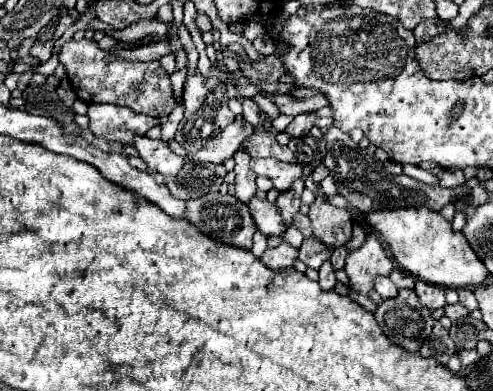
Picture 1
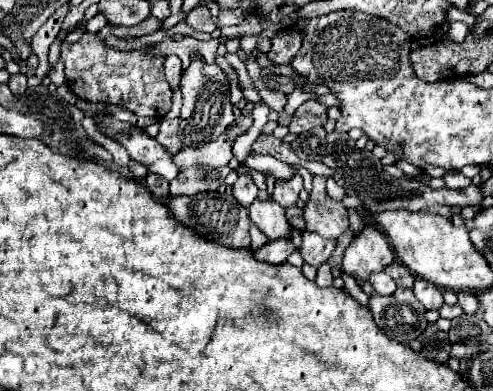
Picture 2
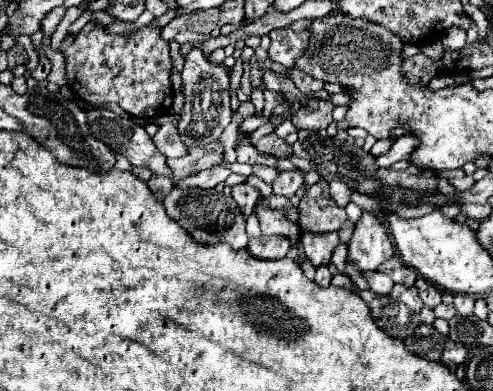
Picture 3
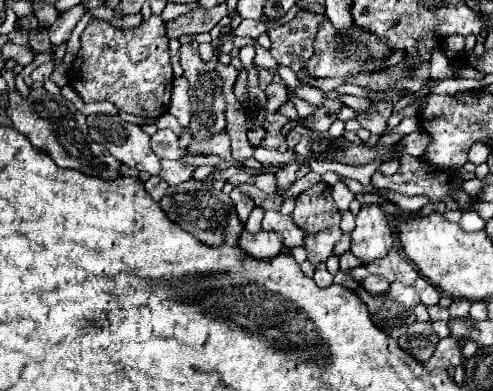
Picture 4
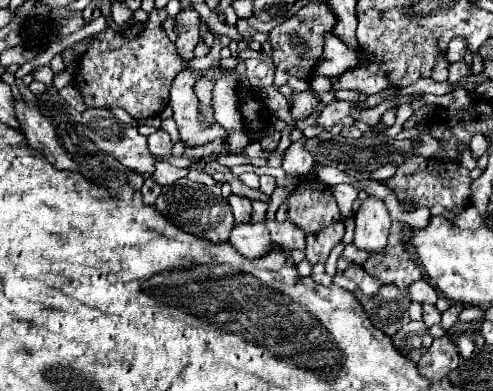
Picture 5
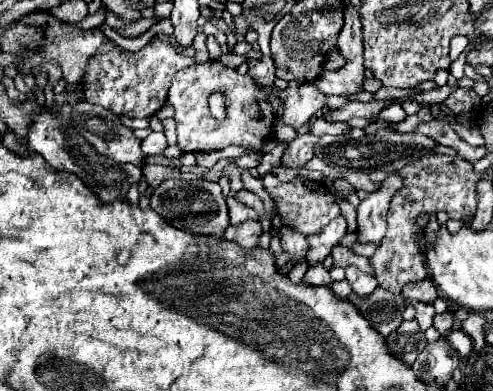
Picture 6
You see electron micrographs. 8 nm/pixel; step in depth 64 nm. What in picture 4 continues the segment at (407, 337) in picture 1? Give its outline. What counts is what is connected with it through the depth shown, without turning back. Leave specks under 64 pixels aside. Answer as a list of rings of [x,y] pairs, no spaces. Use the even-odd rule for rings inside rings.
[[[394,282],[390,290],[380,296],[372,296],[364,288],[358,288],[356,294],[366,302],[372,322],[392,338],[402,336],[408,326],[416,322],[414,308],[420,304],[420,296],[414,286]]]

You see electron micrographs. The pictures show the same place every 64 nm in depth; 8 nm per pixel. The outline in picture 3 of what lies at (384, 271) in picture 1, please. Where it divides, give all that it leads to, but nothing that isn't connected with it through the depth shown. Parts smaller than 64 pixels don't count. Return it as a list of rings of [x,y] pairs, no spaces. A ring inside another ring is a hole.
[[[364,212],[348,242],[348,262],[354,262],[360,272],[376,272],[378,266],[392,256],[394,246],[388,236],[388,224]]]

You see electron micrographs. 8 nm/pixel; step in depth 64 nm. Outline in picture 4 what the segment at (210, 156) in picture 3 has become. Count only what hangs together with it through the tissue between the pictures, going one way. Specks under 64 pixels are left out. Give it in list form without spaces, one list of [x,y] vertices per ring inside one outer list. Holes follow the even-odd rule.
[[[162,160],[160,178],[164,178],[172,186],[172,184],[180,184],[180,182],[190,180],[194,170],[196,170],[196,166],[180,162],[180,160]]]

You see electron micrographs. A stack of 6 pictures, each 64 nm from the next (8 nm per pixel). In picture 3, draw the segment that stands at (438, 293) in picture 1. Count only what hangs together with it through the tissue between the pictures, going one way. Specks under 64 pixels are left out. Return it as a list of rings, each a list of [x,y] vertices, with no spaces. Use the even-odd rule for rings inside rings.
[[[418,278],[418,280],[416,280],[416,288],[418,288],[418,296],[420,296],[420,300],[424,302],[424,306],[436,308],[436,306],[442,302],[442,300],[440,300],[442,292],[440,292],[434,284],[430,284],[428,280]]]

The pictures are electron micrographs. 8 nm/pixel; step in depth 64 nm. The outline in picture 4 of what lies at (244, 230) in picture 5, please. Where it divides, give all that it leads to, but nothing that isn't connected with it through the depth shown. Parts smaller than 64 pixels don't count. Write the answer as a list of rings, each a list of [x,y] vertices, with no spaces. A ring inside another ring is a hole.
[[[244,232],[244,236],[240,238],[240,248],[244,248],[244,252],[252,254],[254,258],[272,258],[278,256],[284,248],[282,236],[276,232],[258,232],[258,234],[250,234]]]

